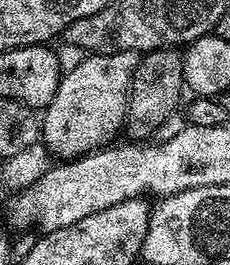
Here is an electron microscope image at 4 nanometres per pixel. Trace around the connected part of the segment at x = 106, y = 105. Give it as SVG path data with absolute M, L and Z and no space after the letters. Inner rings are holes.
M123 49L117 53L94 53L85 56L82 63L78 63L78 67L74 67L74 71L63 74L58 83L58 91L54 91L54 99L50 99L48 106L42 111L42 145L45 145L50 152L56 156L56 159L75 159L77 157L84 157L87 153L94 153L97 149L102 149L111 146L117 140L116 132L123 130L126 125L126 118L128 115L128 93L132 89L132 76L138 67L141 54L135 53L133 49Z

